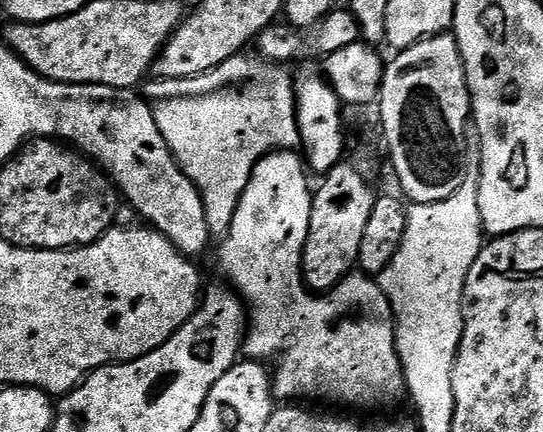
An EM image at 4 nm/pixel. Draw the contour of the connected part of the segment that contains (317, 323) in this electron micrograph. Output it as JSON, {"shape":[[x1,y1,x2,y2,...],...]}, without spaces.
{"shape":[[295,150,272,151,264,155,254,165,250,173,250,181,242,193,238,209,234,213,234,221,228,226,228,234,219,240,220,248,216,251,216,263,220,271,229,279,231,290,244,300,250,308,250,322,244,337,243,354,252,361,263,361,271,365,272,393,280,401,308,401,304,399,325,399,328,403,345,403,348,407,384,407,387,403,396,403,405,398,406,384,404,381,404,366,400,363,400,354,396,351,396,317,392,313,392,302,384,294,383,287,375,278,363,273,349,273,339,285,331,291,313,293,304,282,304,246,310,225,310,209,312,208,313,188,308,188,306,163]]}

